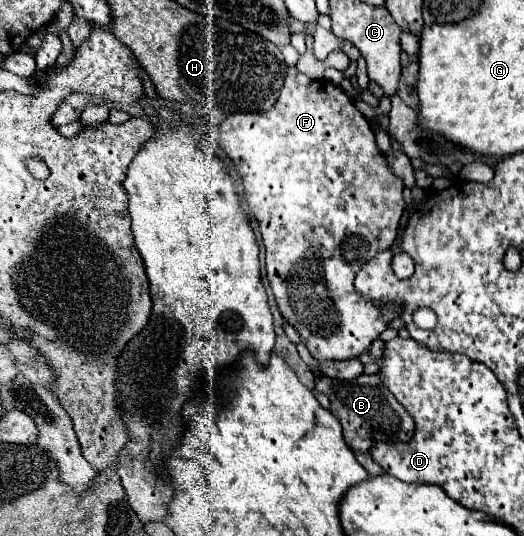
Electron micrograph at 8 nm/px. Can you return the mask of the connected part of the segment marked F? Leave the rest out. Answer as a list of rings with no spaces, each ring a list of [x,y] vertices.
[[[288,67],[284,87],[280,89],[280,95],[278,95],[278,101],[276,101],[274,109],[270,109],[266,113],[234,113],[234,115],[228,115],[220,125],[218,143],[222,145],[226,155],[236,161],[236,169],[244,179],[246,201],[250,205],[250,211],[254,213],[254,217],[260,223],[262,243],[264,243],[264,249],[266,249],[268,281],[270,281],[270,287],[274,291],[274,297],[276,297],[276,303],[278,303],[278,309],[280,309],[282,317],[286,319],[286,323],[290,323],[302,335],[304,345],[310,349],[310,353],[316,359],[320,359],[320,361],[352,359],[352,357],[364,353],[368,349],[368,345],[388,327],[388,321],[398,317],[398,311],[400,311],[400,309],[390,309],[390,307],[382,307],[382,305],[378,307],[372,299],[358,295],[352,281],[356,277],[356,271],[366,261],[370,261],[372,255],[376,255],[378,251],[382,251],[382,249],[386,249],[394,243],[394,239],[398,235],[398,223],[400,223],[400,217],[402,217],[405,210],[403,198],[405,185],[402,179],[398,179],[396,175],[390,173],[382,151],[376,147],[374,133],[372,133],[372,127],[370,127],[368,119],[354,107],[354,103],[348,99],[348,95],[340,87],[330,85],[330,81],[326,81],[326,79],[312,81],[310,85],[300,85],[300,83],[296,83],[296,75],[298,75],[298,69]]]

